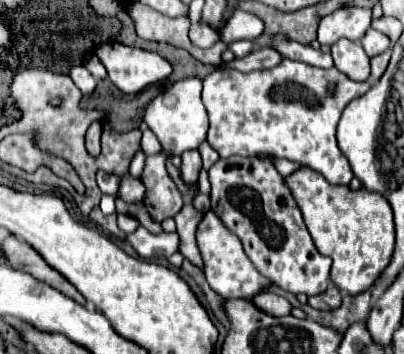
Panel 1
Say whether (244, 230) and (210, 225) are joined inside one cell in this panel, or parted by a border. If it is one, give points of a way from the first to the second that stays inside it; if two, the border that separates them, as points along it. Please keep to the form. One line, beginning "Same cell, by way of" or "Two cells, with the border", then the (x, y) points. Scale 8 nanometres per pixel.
Two cells, with the border (211, 210), (240, 239), (242, 247), (250, 261), (254, 264), (254, 267), (259, 269), (259, 272), (265, 278), (272, 280), (273, 283)

